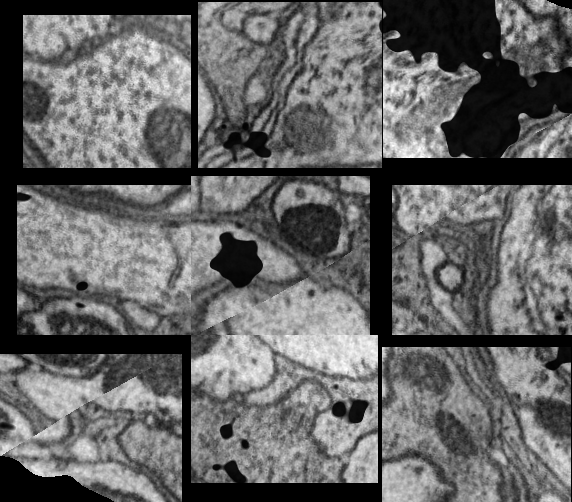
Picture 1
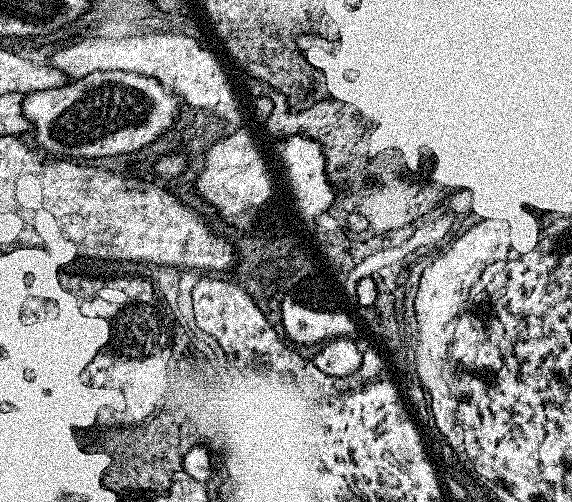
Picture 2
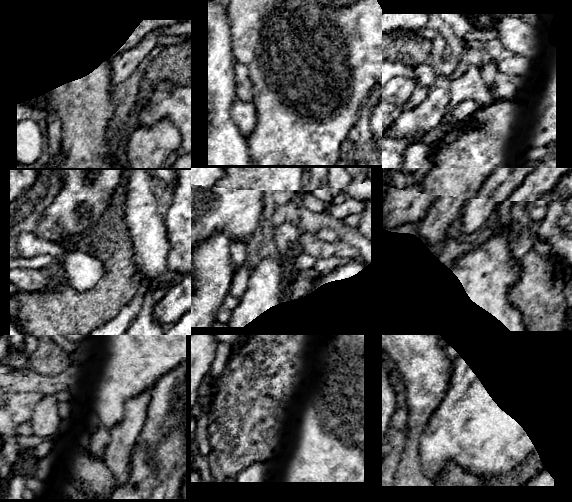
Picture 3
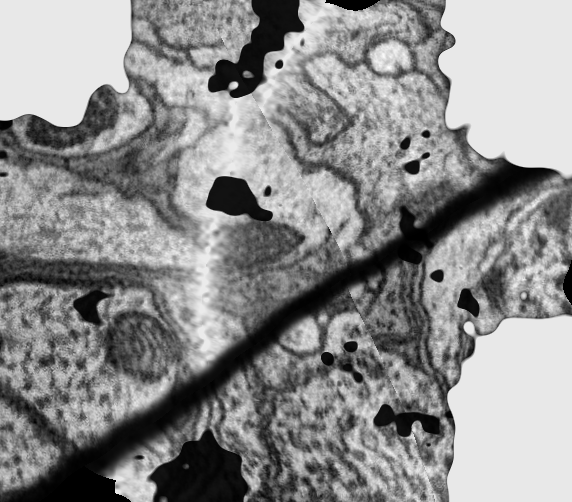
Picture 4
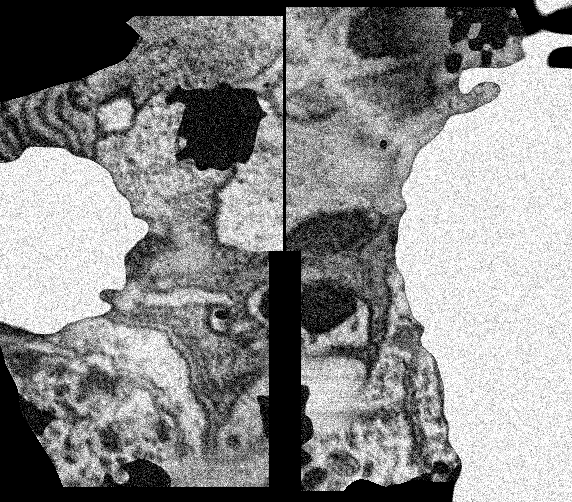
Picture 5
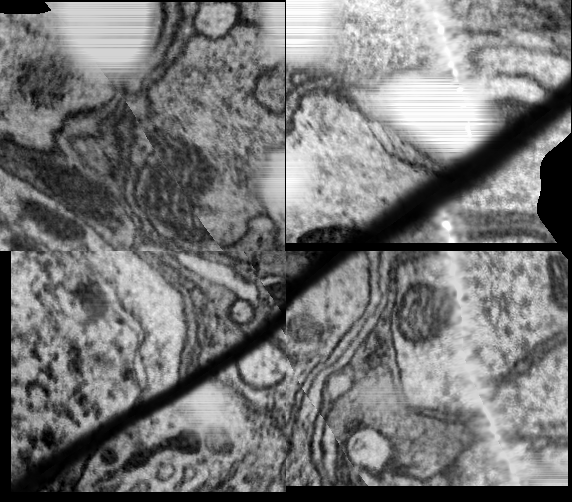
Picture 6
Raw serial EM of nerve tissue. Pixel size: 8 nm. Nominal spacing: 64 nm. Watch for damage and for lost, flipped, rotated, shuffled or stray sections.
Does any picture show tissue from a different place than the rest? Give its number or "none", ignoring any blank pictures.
3

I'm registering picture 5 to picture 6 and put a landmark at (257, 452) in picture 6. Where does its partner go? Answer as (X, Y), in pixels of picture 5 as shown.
(383, 453)

